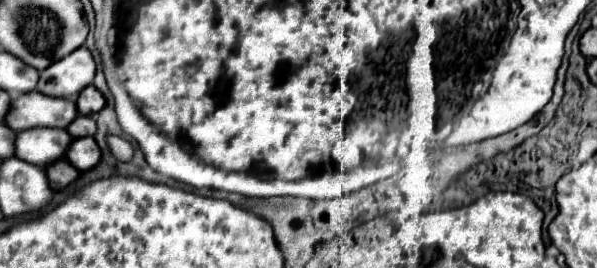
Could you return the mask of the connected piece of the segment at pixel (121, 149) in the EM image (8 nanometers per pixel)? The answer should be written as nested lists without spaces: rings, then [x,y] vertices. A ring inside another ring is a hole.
[[[109,136],[107,142],[109,142],[109,148],[117,160],[129,162],[133,158],[133,146],[127,140],[123,140],[119,136]]]

